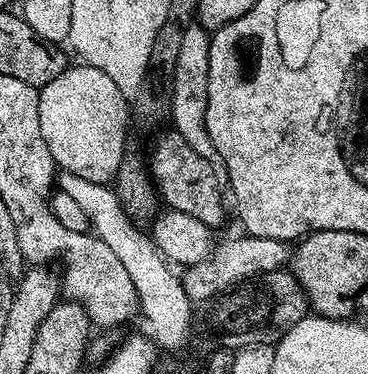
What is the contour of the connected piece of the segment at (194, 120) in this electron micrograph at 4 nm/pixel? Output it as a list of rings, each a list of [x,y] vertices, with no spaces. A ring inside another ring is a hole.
[[[192,26],[188,28],[185,35],[181,38],[181,50],[177,54],[177,66],[173,74],[171,83],[171,110],[169,120],[175,123],[174,131],[201,158],[205,158],[213,165],[222,165],[221,154],[213,146],[209,138],[209,130],[205,130],[205,106],[207,105],[207,83],[209,82],[209,46],[211,45],[211,36],[208,29],[202,26]]]

